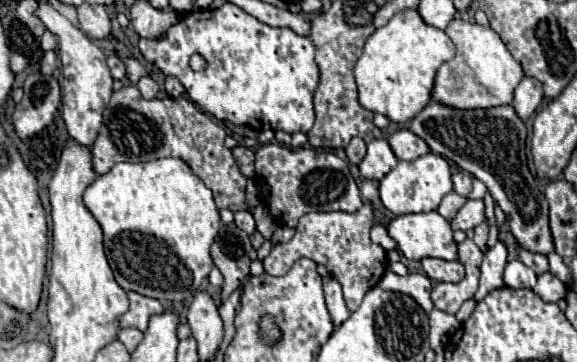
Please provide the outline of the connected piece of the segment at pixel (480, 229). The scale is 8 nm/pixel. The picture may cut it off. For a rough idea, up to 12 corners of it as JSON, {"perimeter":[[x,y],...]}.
{"perimeter":[[487,223],[475,227],[475,245],[487,251]]}

